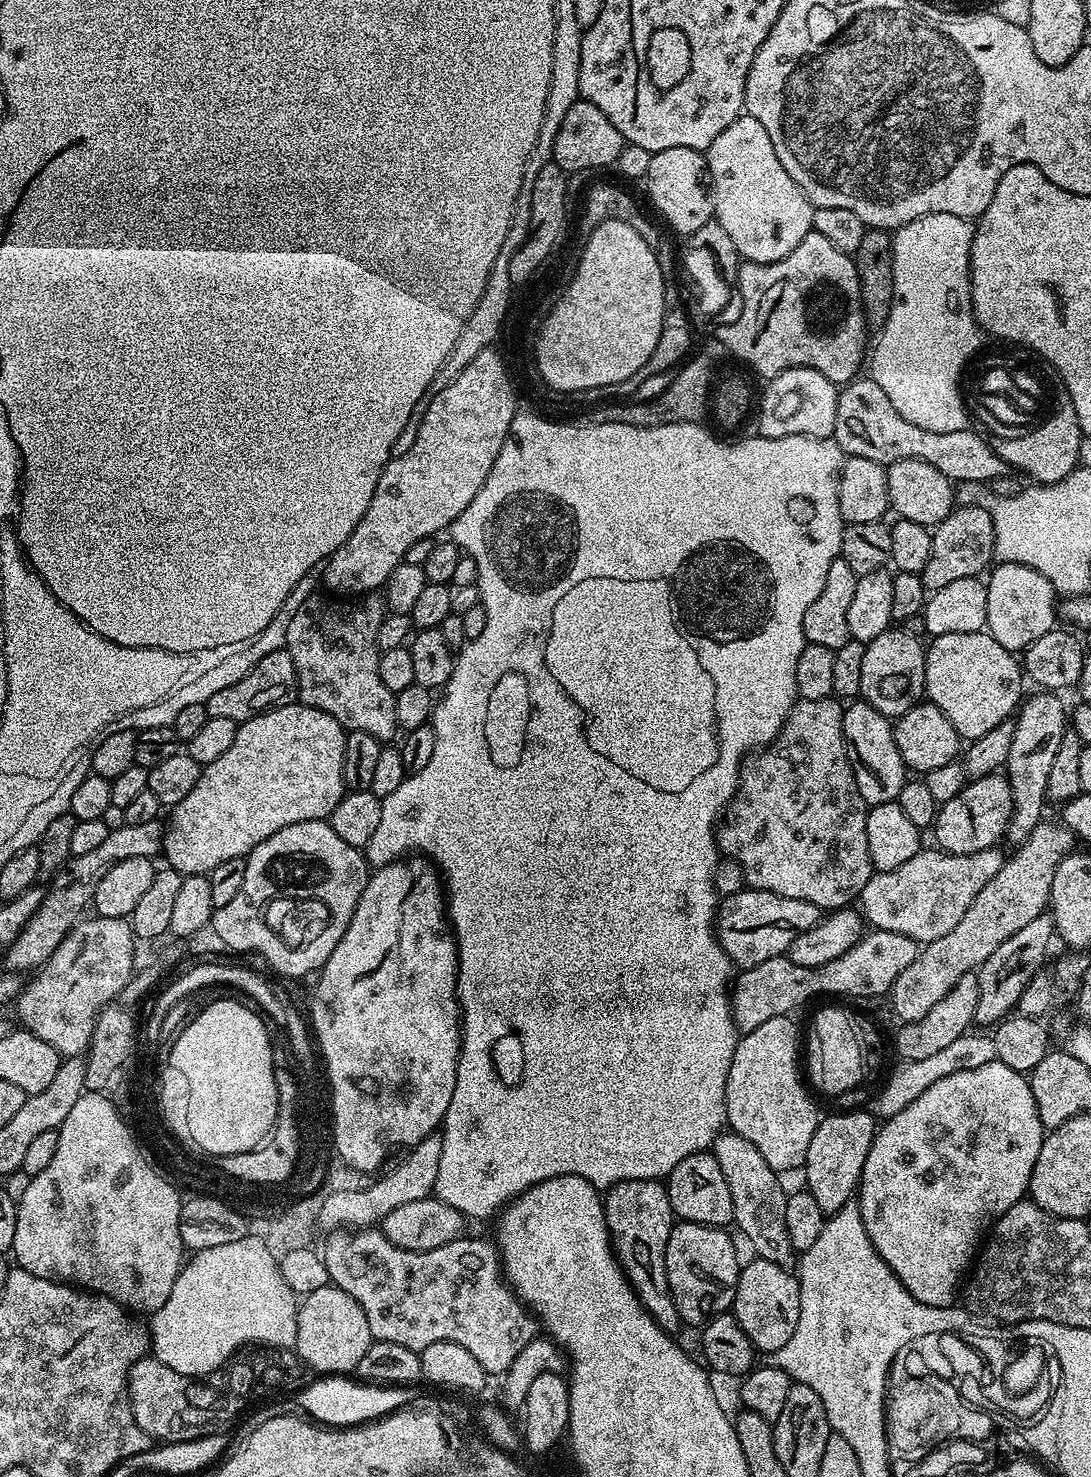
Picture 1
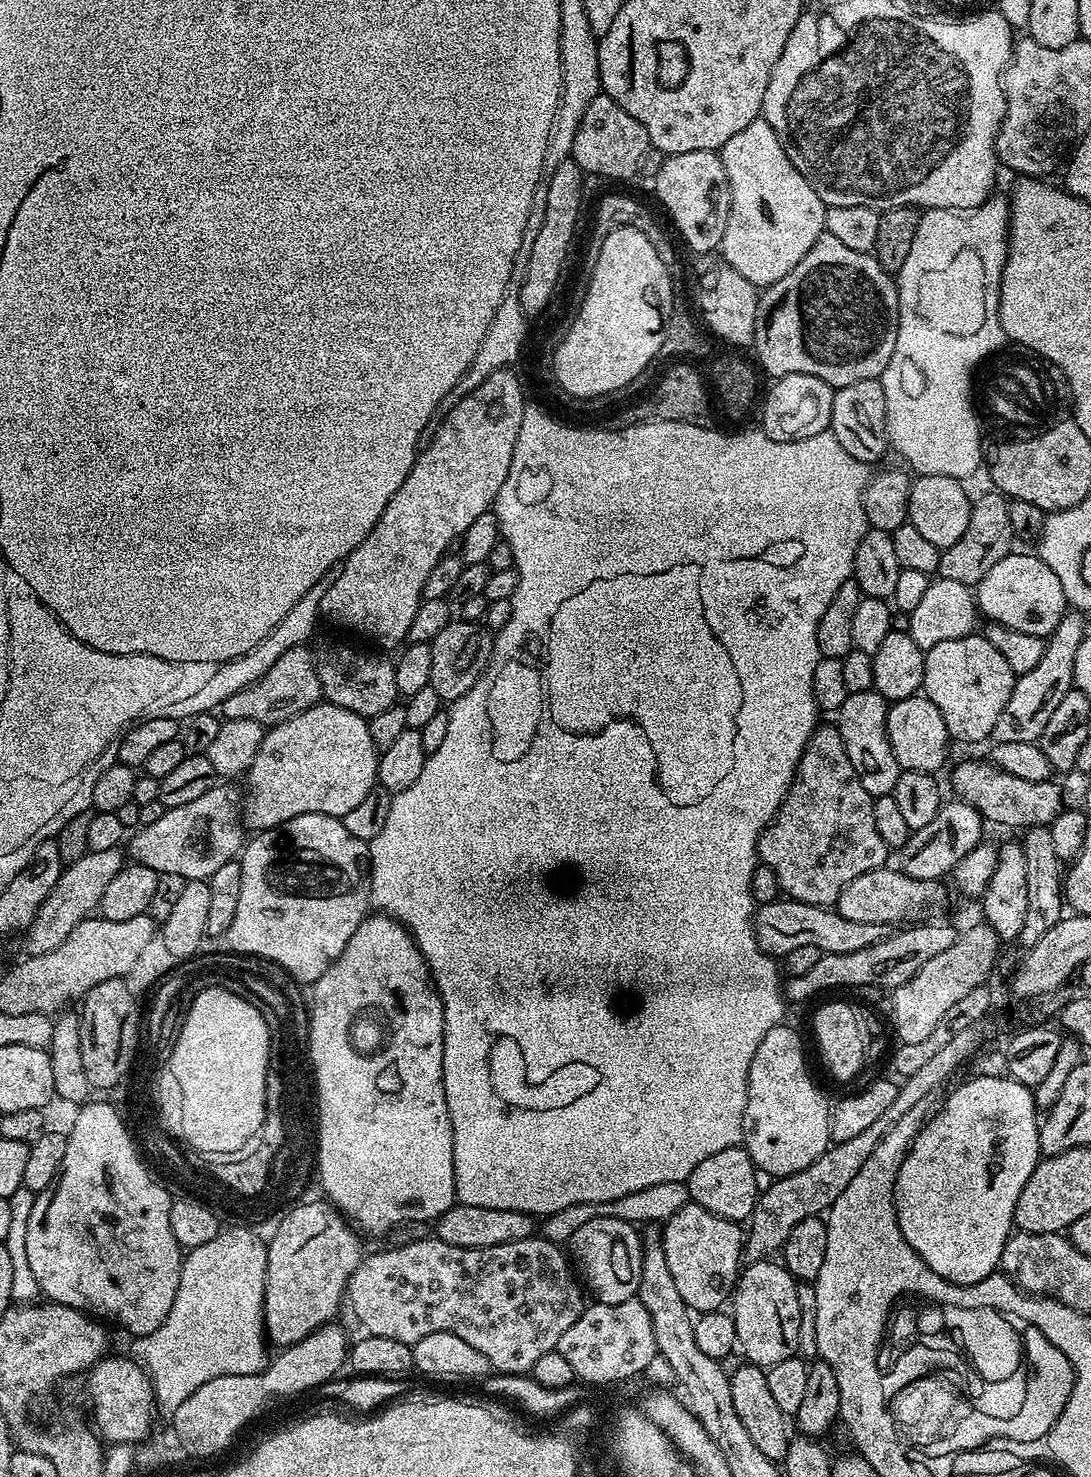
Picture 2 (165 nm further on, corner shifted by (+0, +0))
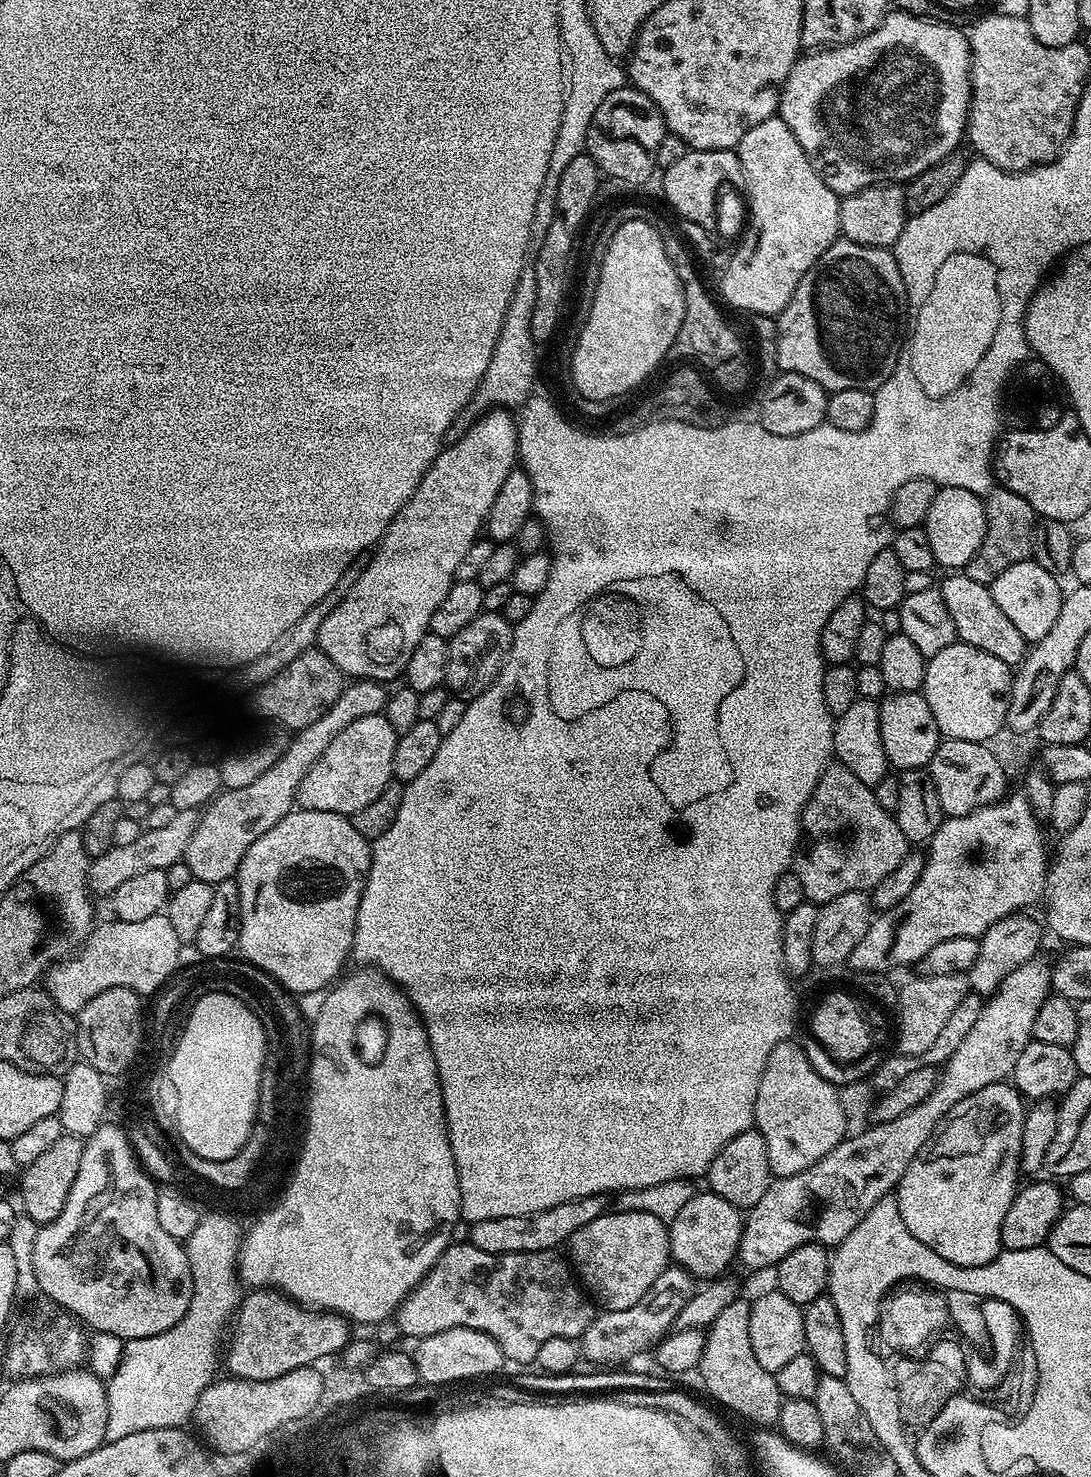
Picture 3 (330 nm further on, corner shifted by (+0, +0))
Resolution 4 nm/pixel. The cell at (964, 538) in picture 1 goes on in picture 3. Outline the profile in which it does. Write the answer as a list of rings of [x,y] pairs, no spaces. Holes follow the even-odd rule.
[[[993,487],[984,500],[986,514],[986,534],[982,538],[982,546],[978,546],[978,554],[970,558],[966,575],[974,578],[974,582],[991,585],[1002,570],[1010,570],[1018,562],[1029,559],[1034,542],[1034,526],[1038,519],[1036,511],[1026,502],[1026,498],[1018,498],[1009,488]]]

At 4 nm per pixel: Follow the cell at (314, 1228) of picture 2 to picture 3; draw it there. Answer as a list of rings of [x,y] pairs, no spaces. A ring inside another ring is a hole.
[[[270,1288],[249,1291],[241,1299],[230,1324],[230,1335],[222,1352],[222,1364],[228,1367],[227,1375],[244,1380],[268,1380],[289,1374],[295,1368],[312,1366],[316,1358],[343,1353],[353,1339],[349,1321],[336,1312],[322,1312],[304,1308],[290,1297]]]

